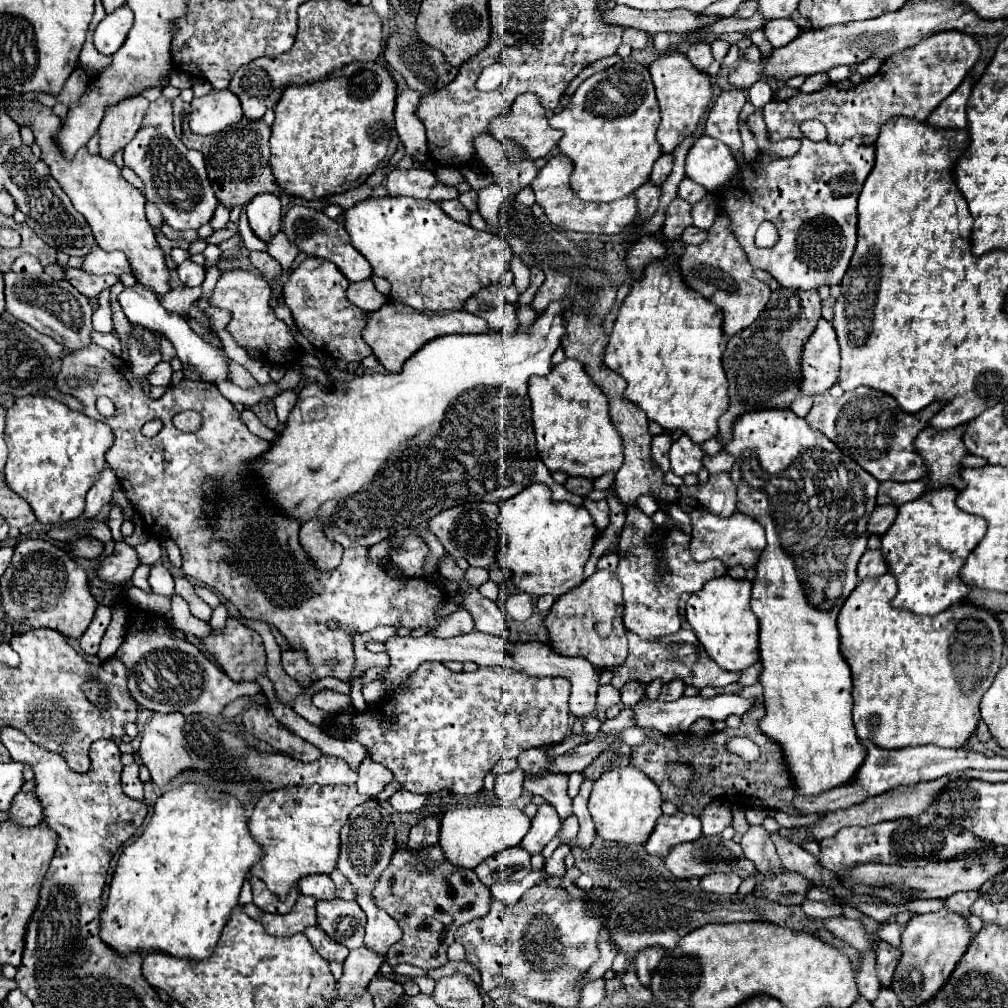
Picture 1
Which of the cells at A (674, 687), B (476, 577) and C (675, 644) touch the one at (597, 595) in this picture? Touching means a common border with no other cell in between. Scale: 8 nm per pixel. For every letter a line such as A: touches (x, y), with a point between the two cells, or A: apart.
A: apart
B: apart
C: touches (627, 648)

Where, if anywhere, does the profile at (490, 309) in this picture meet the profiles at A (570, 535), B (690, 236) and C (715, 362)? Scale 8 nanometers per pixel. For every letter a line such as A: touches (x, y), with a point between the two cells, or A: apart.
A: apart
B: apart
C: apart

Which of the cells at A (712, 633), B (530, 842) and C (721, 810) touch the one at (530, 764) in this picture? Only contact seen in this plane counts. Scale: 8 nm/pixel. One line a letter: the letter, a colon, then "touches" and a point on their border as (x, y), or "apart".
A: apart
B: touches (555, 810)
C: apart

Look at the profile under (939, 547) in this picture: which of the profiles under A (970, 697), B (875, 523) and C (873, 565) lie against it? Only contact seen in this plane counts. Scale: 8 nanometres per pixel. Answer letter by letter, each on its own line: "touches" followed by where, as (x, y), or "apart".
A: touches (910, 609)
B: touches (892, 523)
C: touches (884, 558)

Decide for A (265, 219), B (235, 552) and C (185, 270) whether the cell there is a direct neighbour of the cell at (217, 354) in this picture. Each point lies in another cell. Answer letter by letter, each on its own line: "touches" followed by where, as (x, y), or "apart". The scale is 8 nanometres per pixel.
A: apart
B: touches (200, 380)
C: apart

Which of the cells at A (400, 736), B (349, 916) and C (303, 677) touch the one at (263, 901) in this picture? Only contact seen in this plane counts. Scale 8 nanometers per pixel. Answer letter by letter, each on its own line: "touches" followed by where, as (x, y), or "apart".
A: apart
B: apart
C: apart

